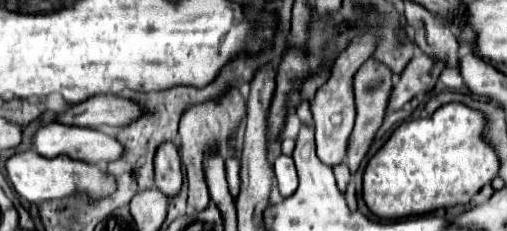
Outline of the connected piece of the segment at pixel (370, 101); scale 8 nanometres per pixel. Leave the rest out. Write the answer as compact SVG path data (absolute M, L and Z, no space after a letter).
M367 59L353 77L357 119L355 119L355 127L353 127L353 133L351 133L349 143L347 143L347 167L351 169L351 175L357 173L363 157L367 155L369 147L373 145L373 139L375 139L381 123L383 123L383 117L387 113L387 103L389 103L389 97L391 97L391 89L393 89L391 77L393 77L393 71L387 65L383 65L375 59Z

